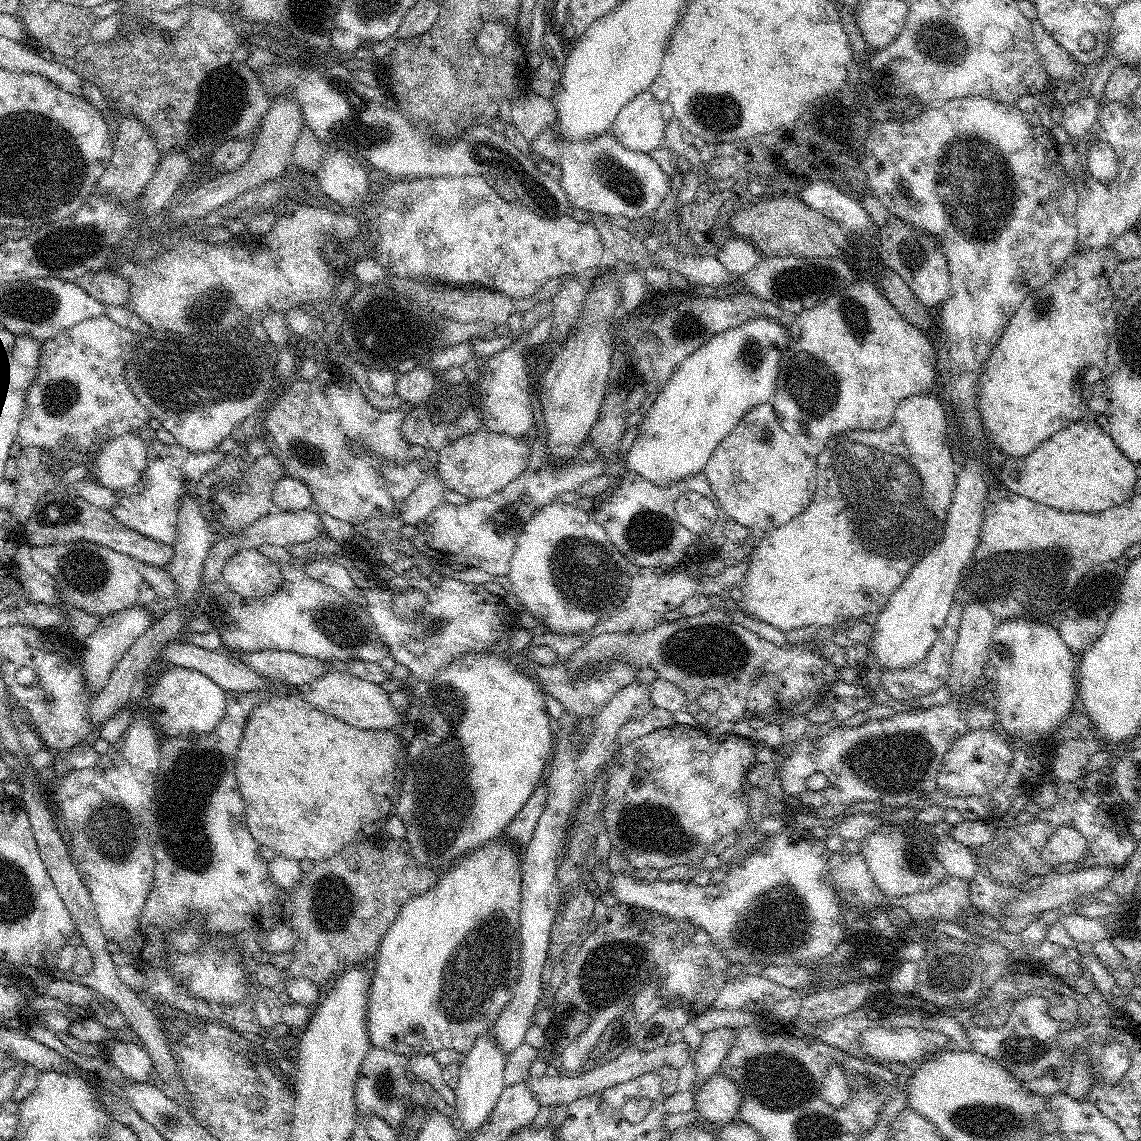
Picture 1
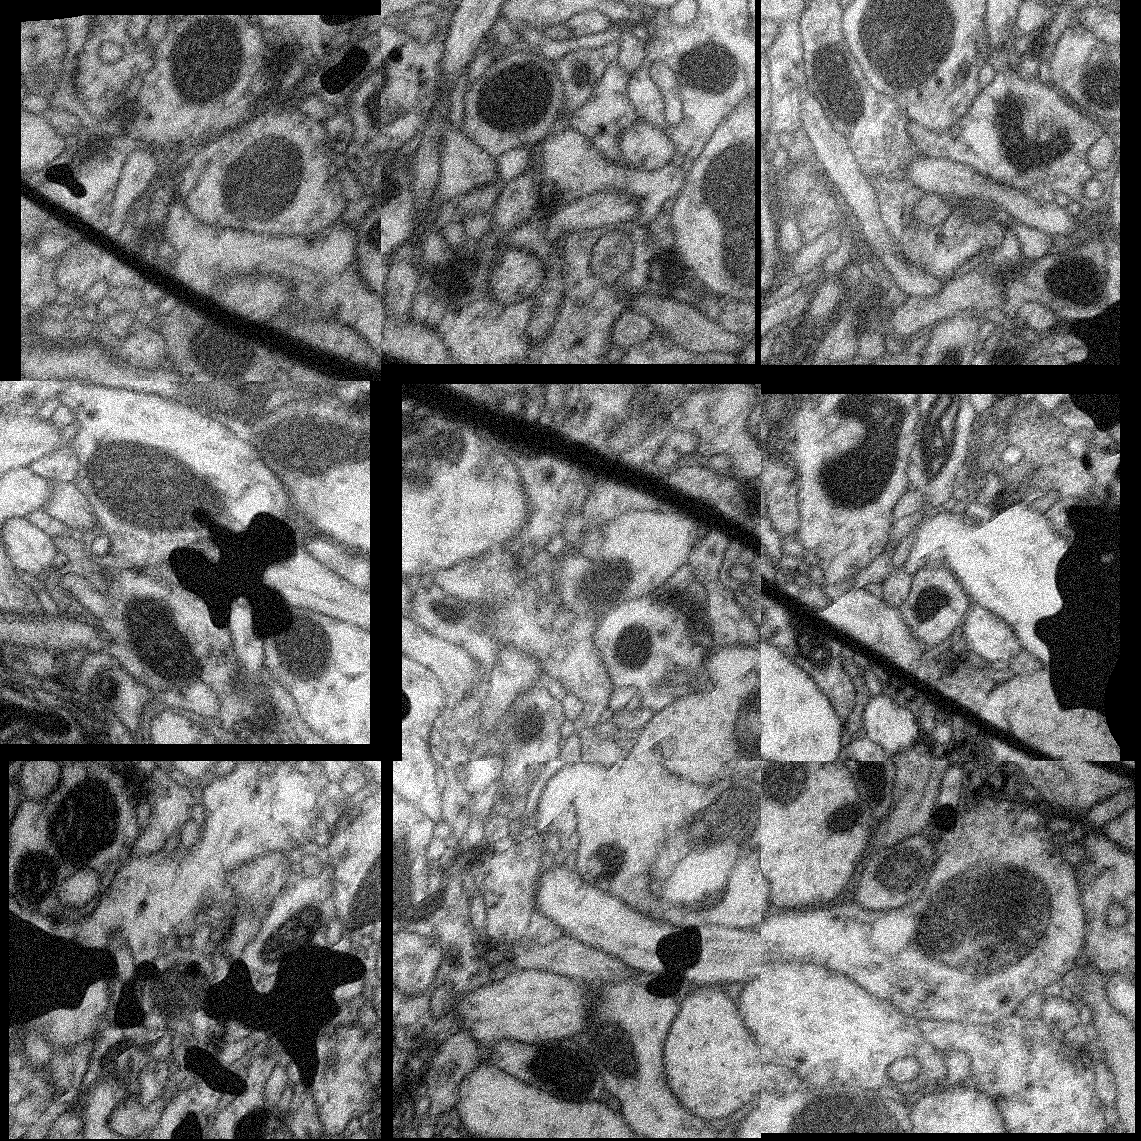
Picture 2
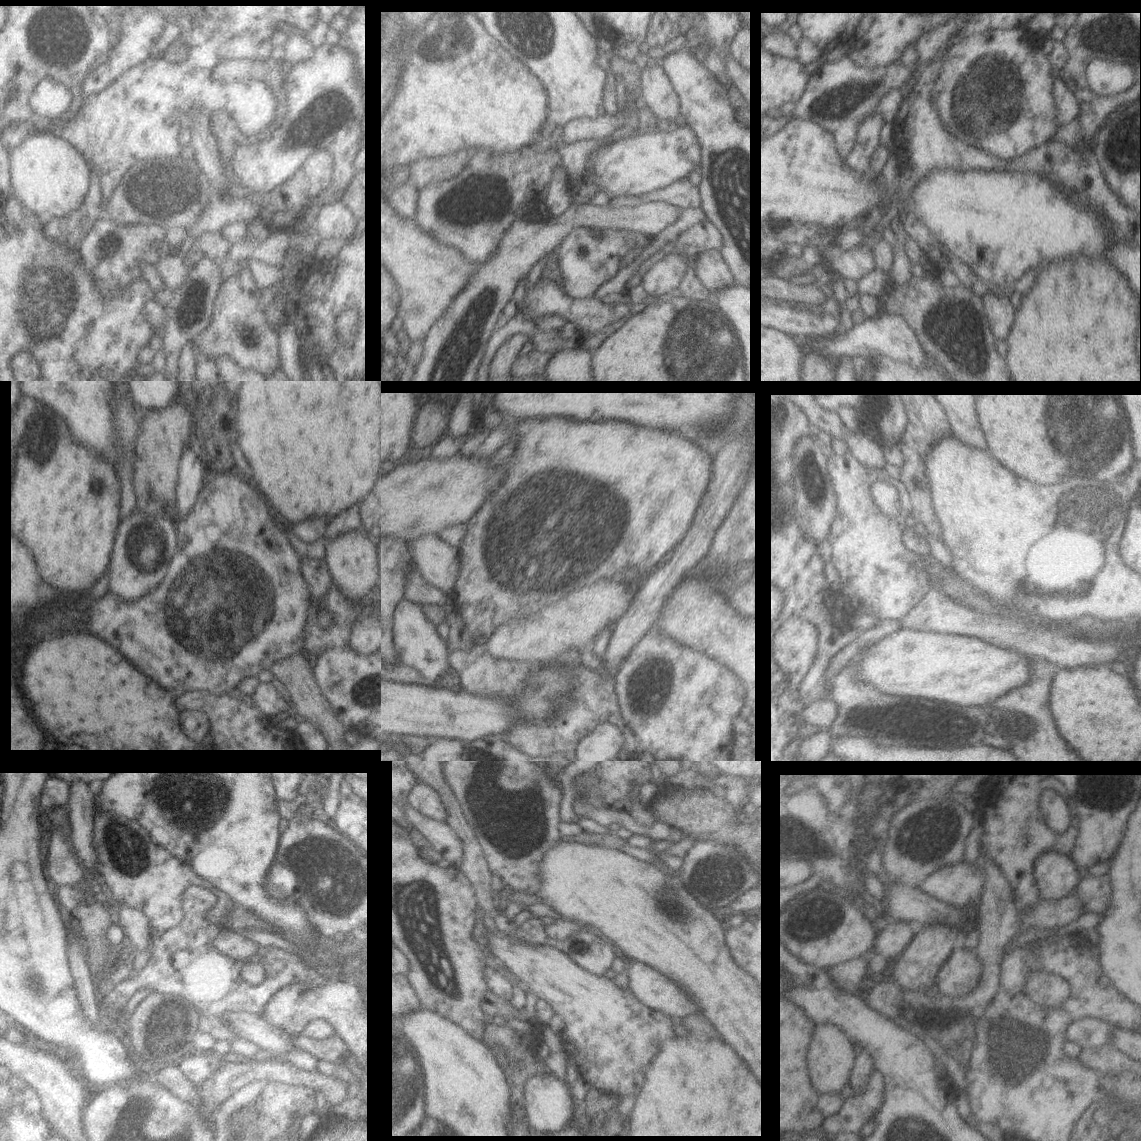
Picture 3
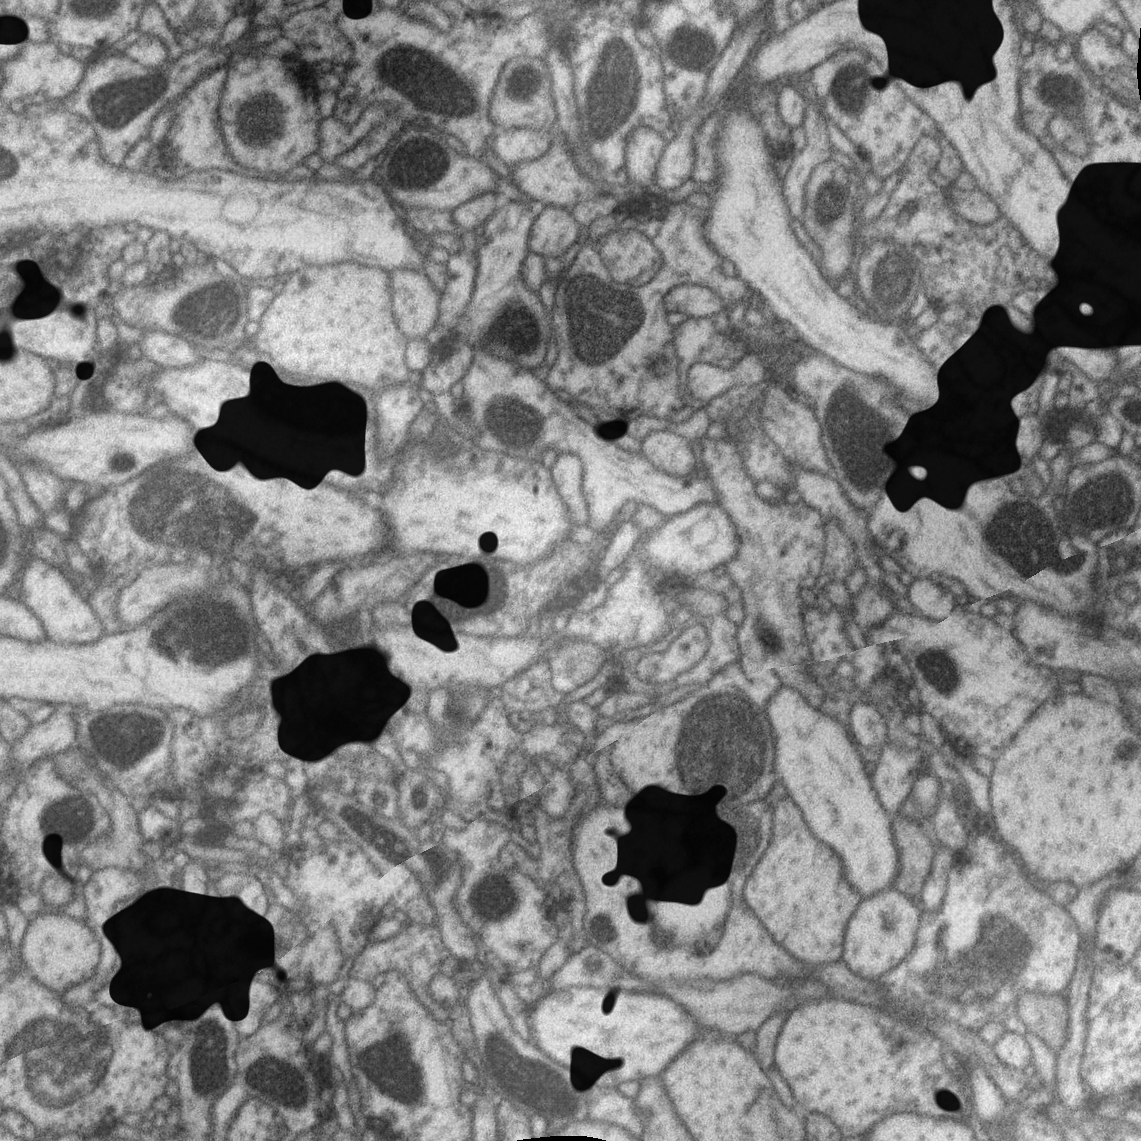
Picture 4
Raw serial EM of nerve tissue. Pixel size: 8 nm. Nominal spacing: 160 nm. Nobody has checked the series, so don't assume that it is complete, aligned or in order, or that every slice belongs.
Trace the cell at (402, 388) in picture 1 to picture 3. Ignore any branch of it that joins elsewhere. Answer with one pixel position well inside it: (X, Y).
(423, 798)

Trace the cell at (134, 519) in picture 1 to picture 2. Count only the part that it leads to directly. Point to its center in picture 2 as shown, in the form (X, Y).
(572, 169)

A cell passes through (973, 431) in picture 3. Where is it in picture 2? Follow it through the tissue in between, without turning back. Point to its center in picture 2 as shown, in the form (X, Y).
(515, 613)

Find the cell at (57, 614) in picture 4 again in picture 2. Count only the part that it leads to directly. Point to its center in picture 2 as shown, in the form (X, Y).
(29, 547)

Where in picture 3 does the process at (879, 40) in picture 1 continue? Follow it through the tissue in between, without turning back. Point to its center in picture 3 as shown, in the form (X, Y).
(352, 564)

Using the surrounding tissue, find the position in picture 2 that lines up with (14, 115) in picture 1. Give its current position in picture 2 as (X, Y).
(954, 13)

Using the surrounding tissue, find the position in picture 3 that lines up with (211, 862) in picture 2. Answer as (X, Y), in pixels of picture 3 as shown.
(188, 70)

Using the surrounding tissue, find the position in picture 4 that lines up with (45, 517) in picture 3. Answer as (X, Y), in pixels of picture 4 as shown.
(788, 892)

